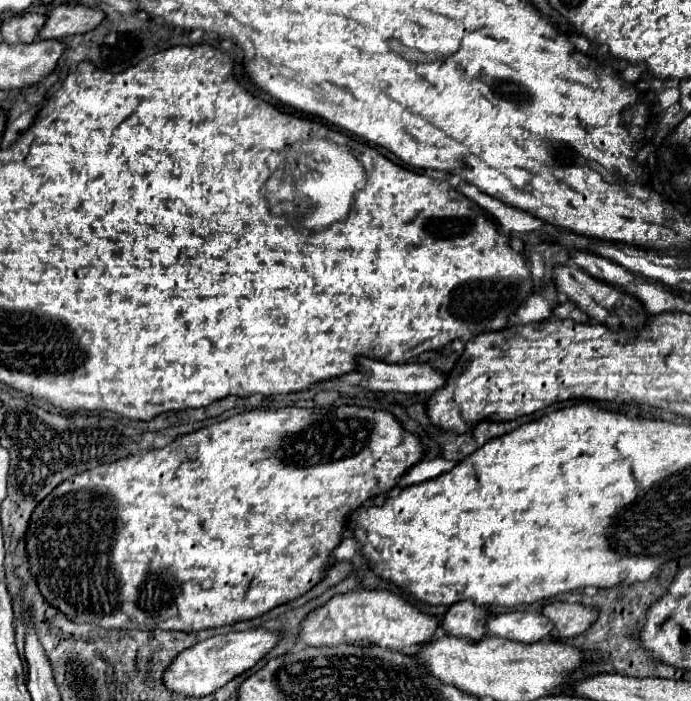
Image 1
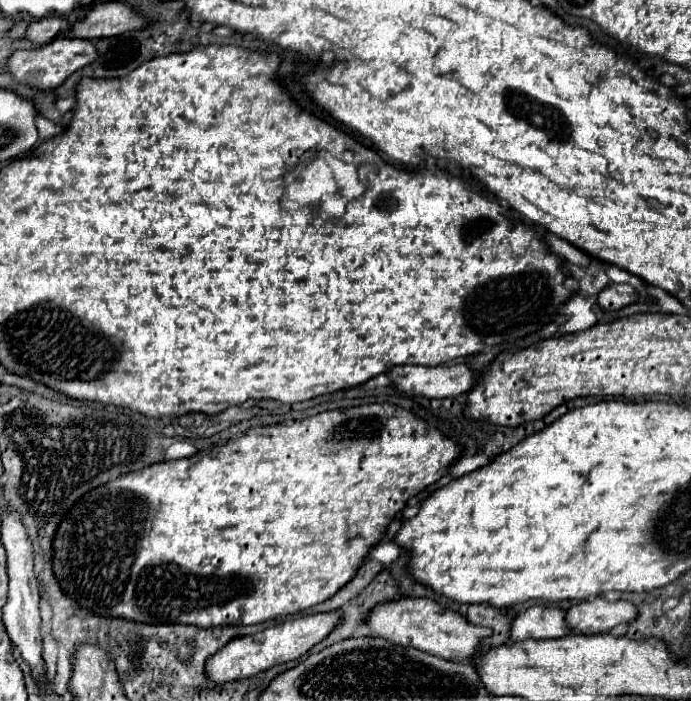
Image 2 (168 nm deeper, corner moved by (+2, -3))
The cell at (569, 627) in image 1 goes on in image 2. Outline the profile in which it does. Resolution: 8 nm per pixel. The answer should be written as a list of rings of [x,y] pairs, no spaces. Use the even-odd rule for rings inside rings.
[[[593,597],[577,603],[567,611],[567,623],[573,627],[573,633],[593,635],[607,633],[621,623],[629,623],[637,615],[637,607],[629,601],[607,601],[603,597]]]

